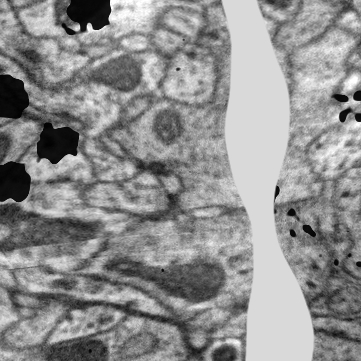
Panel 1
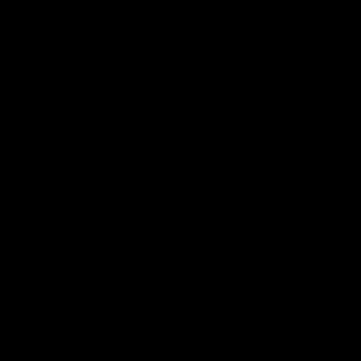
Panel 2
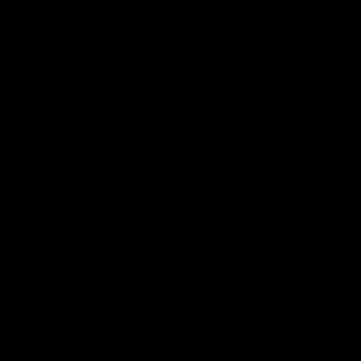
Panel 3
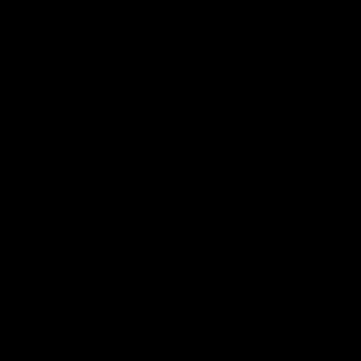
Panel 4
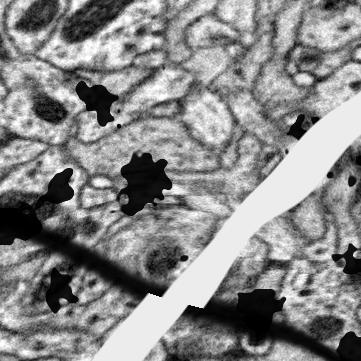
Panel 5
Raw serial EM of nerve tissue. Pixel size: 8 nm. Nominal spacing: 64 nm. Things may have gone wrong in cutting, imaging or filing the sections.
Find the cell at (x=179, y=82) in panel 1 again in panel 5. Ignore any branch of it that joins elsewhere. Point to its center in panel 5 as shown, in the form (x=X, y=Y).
(x=209, y=120)

